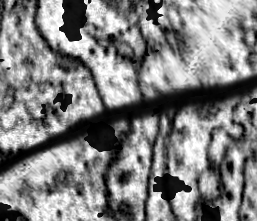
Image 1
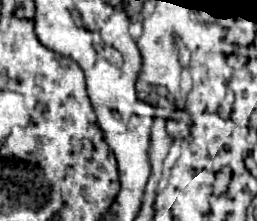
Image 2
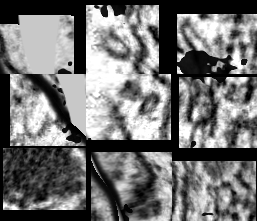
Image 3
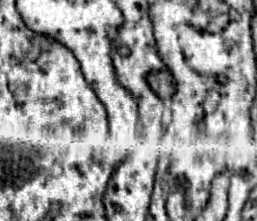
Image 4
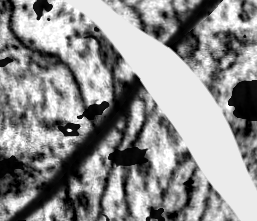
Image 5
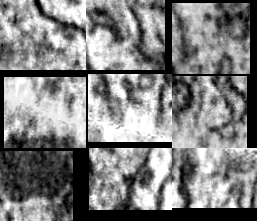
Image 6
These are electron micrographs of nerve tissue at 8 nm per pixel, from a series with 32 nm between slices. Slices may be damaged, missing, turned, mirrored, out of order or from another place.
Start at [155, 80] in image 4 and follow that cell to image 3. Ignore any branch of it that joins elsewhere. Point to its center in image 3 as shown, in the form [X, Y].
[201, 109]

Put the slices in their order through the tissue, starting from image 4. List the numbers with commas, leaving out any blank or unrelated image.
4, 5, 1, 3, 2, 6

